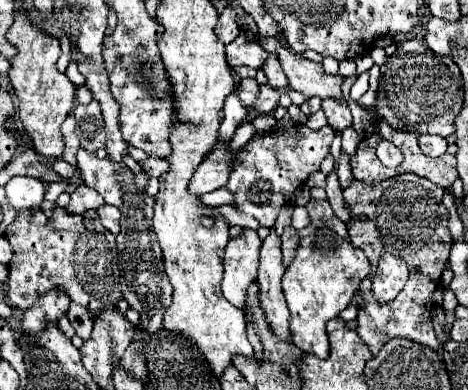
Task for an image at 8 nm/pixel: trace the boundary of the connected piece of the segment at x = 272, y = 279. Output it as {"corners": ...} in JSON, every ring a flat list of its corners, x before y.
{"corners":[[270,233,264,239,260,251,260,269,258,269,260,305,266,313,266,321,272,333,282,341,292,341,290,313,280,287,282,275,284,275,284,265,280,257,280,237,276,233]]}

